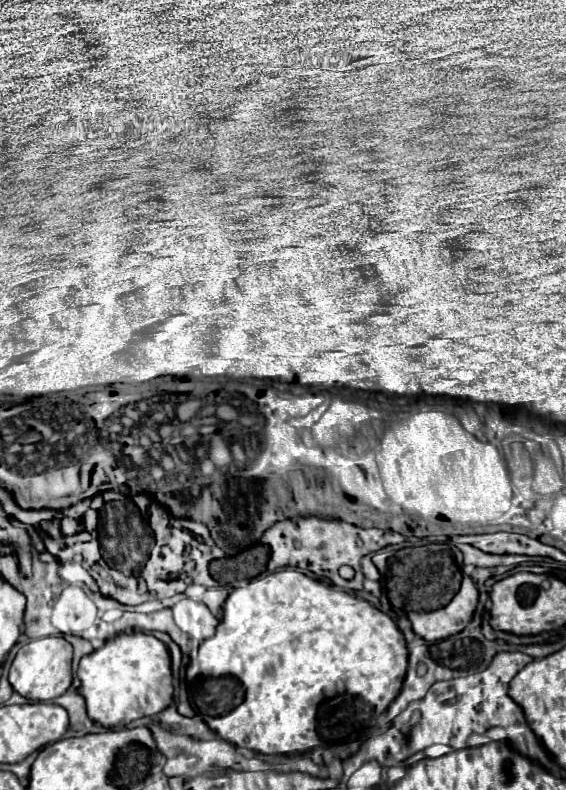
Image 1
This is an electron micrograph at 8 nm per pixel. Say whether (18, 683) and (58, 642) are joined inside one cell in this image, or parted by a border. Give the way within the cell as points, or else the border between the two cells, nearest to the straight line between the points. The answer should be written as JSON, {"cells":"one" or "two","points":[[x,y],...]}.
{"cells":"one","points":[[40,664]]}

